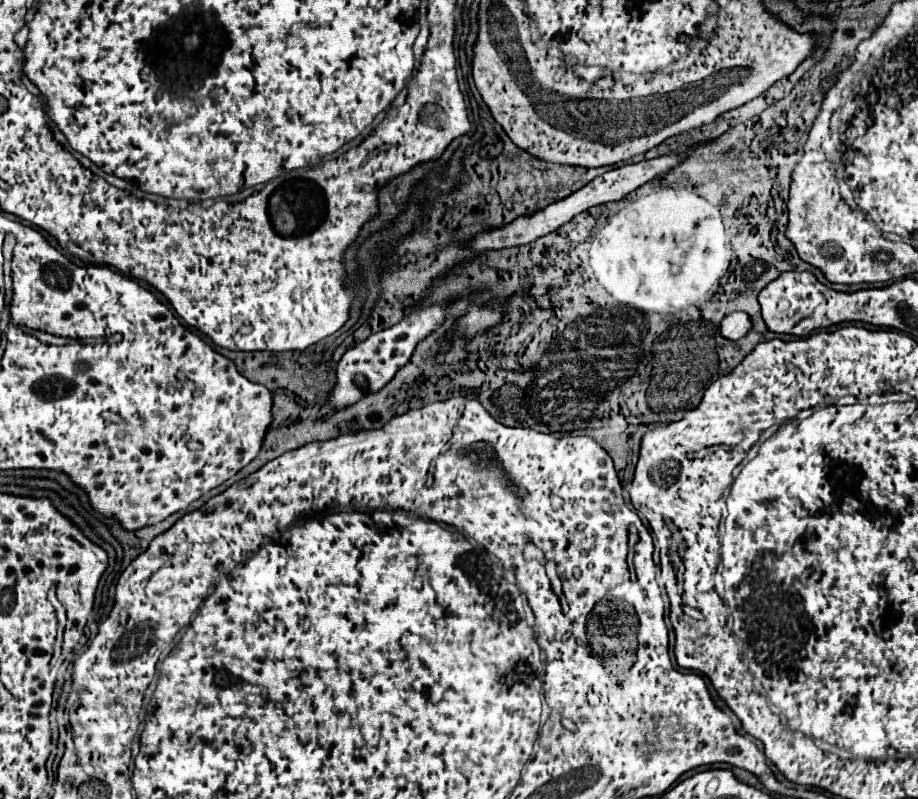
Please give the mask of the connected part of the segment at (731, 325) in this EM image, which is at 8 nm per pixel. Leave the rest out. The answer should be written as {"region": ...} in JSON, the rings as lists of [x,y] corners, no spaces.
{"region":[[[744,312],[728,314],[720,324],[720,332],[728,340],[740,340],[742,336],[748,334],[750,328],[752,328],[752,322],[750,322],[748,314],[744,314]]]}

